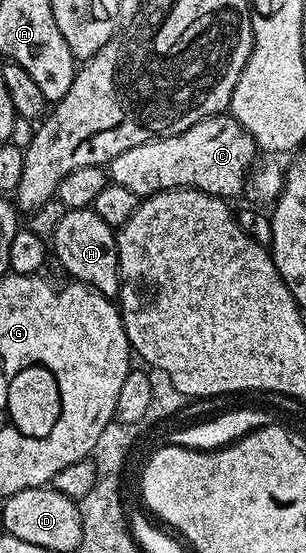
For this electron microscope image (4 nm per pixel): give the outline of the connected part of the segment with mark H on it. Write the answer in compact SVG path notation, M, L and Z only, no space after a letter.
M74 207L68 209L62 221L58 222L50 236L50 247L54 252L54 259L57 259L66 270L69 271L71 278L77 283L85 283L87 287L92 287L98 293L109 297L119 296L120 293L120 262L116 252L116 231L98 213L94 213L91 207Z

